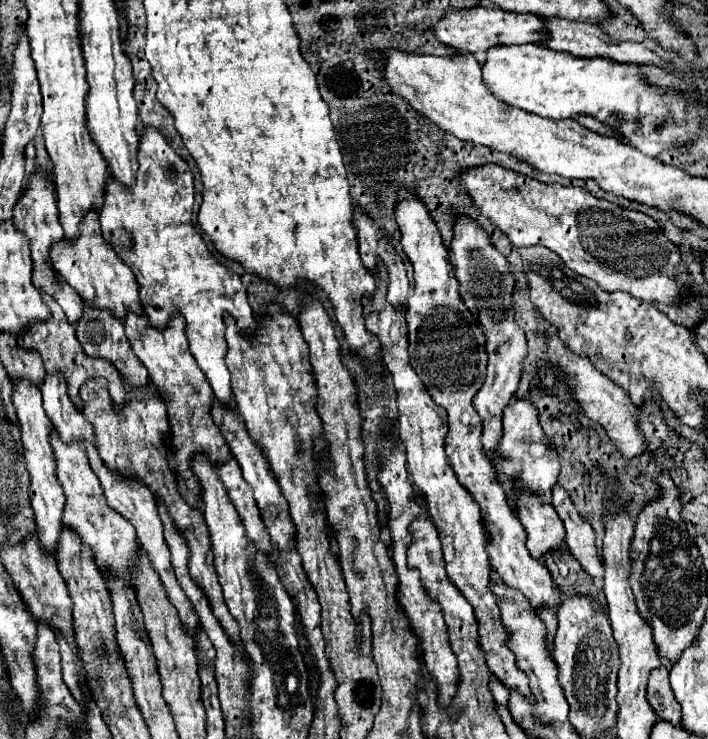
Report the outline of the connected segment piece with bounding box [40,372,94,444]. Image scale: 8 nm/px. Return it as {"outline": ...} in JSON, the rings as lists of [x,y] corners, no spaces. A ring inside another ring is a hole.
{"outline":[[[60,372],[48,374],[44,378],[44,388],[40,388],[40,392],[44,398],[44,410],[52,420],[56,432],[60,434],[60,440],[64,440],[64,444],[94,442],[92,424],[88,424],[88,420],[84,420],[84,416],[70,402],[66,380],[64,376],[60,376]]]}

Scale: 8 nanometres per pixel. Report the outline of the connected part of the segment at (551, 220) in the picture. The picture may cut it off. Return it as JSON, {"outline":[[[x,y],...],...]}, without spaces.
{"outline":[[[484,164],[480,168],[468,168],[464,176],[460,176],[460,188],[472,196],[474,208],[488,218],[494,226],[498,226],[512,242],[512,246],[546,246],[556,252],[564,264],[598,282],[606,292],[628,292],[634,298],[646,302],[662,302],[662,304],[676,304],[684,294],[690,276],[686,266],[680,262],[680,252],[676,244],[672,244],[664,234],[662,228],[644,212],[636,212],[630,208],[622,208],[608,200],[592,196],[586,188],[574,186],[560,186],[560,184],[544,184],[524,174],[512,172],[508,168],[500,168],[496,164]]]}

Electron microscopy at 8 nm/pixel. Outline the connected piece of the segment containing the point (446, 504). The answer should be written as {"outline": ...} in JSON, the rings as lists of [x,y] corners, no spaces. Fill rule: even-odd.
{"outline":[[[380,268],[380,280],[376,294],[372,296],[370,304],[364,304],[364,316],[366,316],[366,328],[378,336],[382,344],[382,360],[386,368],[392,374],[394,388],[398,392],[398,432],[400,440],[406,446],[408,454],[408,474],[412,484],[424,494],[426,508],[430,514],[432,524],[438,530],[440,542],[442,542],[442,552],[444,552],[444,562],[446,562],[446,574],[452,580],[454,586],[464,594],[464,598],[470,602],[474,608],[474,616],[480,626],[480,646],[486,652],[486,662],[494,676],[508,688],[520,692],[526,700],[534,702],[534,696],[528,688],[528,678],[526,674],[516,666],[516,658],[512,650],[508,648],[510,632],[504,628],[504,622],[500,620],[500,608],[496,604],[496,596],[490,588],[492,578],[492,564],[488,556],[488,532],[482,524],[480,508],[472,500],[472,496],[458,484],[446,454],[444,454],[444,438],[448,432],[448,422],[446,422],[446,412],[444,408],[436,406],[434,400],[428,396],[424,384],[416,376],[416,372],[410,366],[406,348],[408,348],[408,334],[406,334],[406,320],[404,320],[404,308],[394,308],[386,300],[386,272]]]}

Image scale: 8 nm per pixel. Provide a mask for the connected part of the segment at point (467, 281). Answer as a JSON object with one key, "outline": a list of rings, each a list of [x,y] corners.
{"outline":[[[460,218],[454,226],[454,240],[448,248],[450,262],[454,266],[454,276],[460,282],[460,294],[468,306],[468,310],[478,320],[480,328],[486,334],[486,352],[488,352],[488,376],[474,396],[474,408],[482,418],[482,444],[486,450],[494,450],[502,436],[502,410],[514,396],[520,372],[522,358],[526,354],[526,338],[524,330],[520,330],[514,322],[512,312],[512,290],[514,278],[508,270],[506,258],[490,244],[488,234],[478,228],[472,220]]]}

